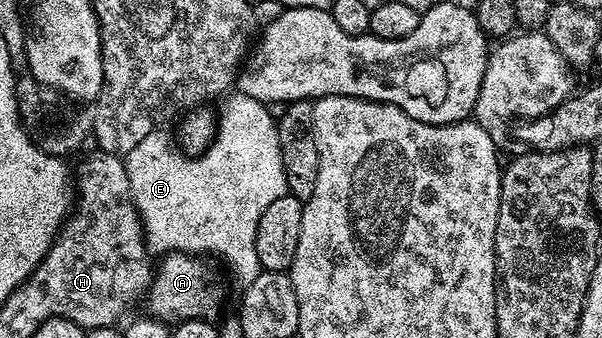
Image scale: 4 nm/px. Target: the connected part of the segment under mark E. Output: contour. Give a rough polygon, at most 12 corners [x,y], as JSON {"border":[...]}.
{"border":[[234,92],[203,154],[124,156],[147,247],[256,280],[288,191],[275,115]]}

